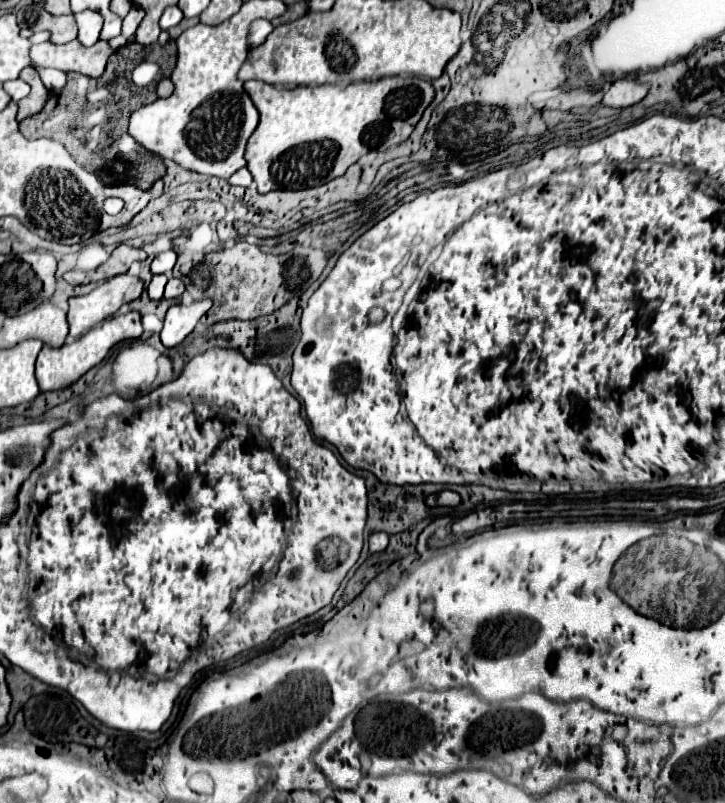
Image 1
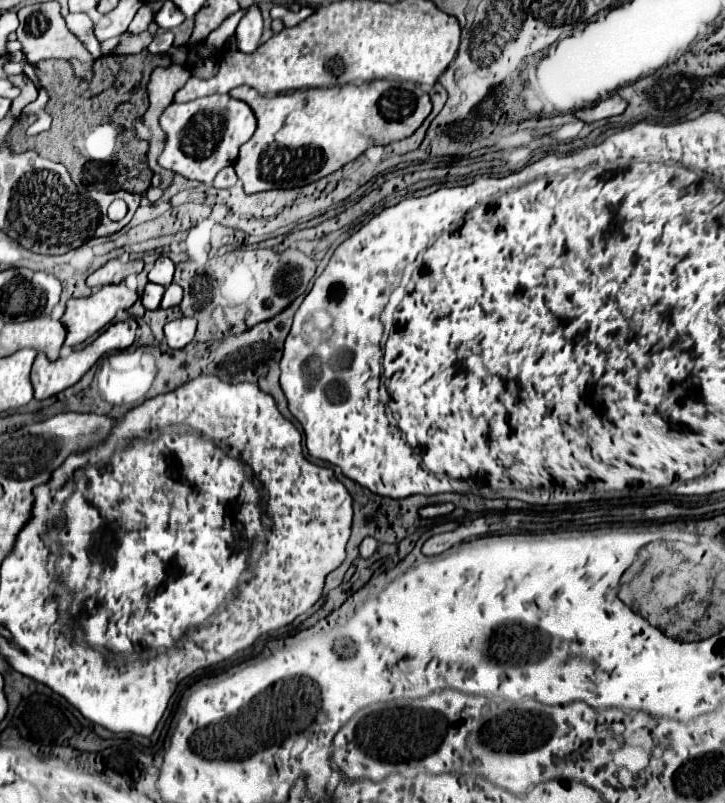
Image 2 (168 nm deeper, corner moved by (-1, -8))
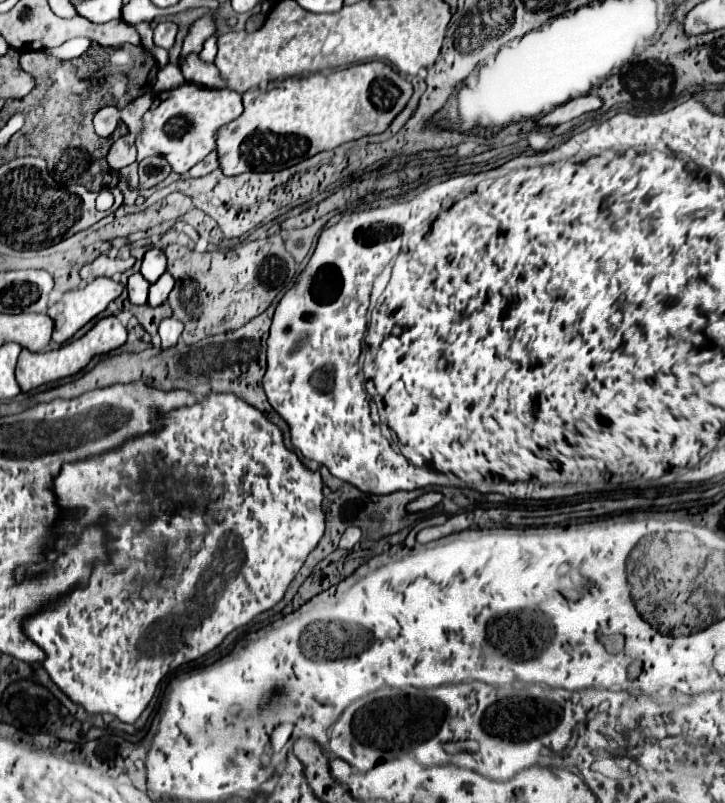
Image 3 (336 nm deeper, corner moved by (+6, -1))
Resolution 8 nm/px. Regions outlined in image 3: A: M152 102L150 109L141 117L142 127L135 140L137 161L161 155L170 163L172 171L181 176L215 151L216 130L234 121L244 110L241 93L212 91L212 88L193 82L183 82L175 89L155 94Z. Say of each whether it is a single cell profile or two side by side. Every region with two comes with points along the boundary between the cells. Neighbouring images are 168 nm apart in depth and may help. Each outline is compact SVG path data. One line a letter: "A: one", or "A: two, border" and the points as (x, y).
A: one

